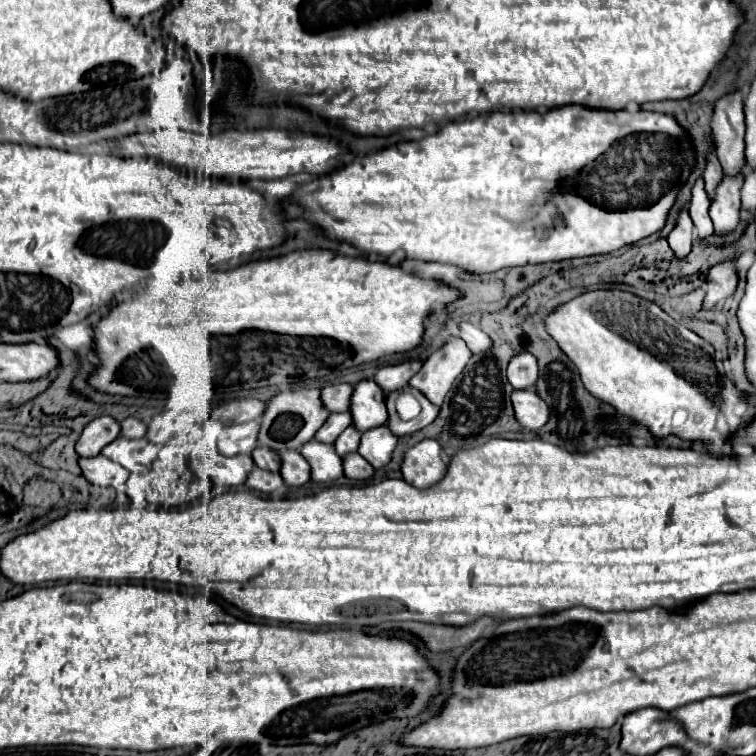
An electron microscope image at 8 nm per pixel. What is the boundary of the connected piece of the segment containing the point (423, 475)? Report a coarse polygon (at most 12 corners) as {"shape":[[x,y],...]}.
{"shape":[[421,440],[405,452],[405,482],[427,488],[445,476],[437,440]]}

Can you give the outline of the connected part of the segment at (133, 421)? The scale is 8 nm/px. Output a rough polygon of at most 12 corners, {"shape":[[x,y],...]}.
{"shape":[[137,418],[121,422],[121,436],[143,438],[147,426]]}

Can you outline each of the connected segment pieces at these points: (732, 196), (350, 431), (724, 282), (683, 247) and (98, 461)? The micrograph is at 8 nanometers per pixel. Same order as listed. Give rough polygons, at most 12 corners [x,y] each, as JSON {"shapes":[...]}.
{"shapes":[[[749,166],[723,176],[713,192],[709,216],[721,236],[735,230],[739,190]],[[351,424],[335,440],[339,456],[355,452],[361,432]],[[735,260],[711,266],[705,308],[727,300],[737,288]],[[681,208],[677,224],[667,236],[675,256],[691,252],[693,222]],[[105,456],[79,458],[93,486],[119,486],[129,472]]]}

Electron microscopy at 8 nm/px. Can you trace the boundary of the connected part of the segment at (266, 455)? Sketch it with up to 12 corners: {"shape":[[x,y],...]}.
{"shape":[[265,446],[253,450],[253,460],[261,470],[279,472],[281,460]]}

